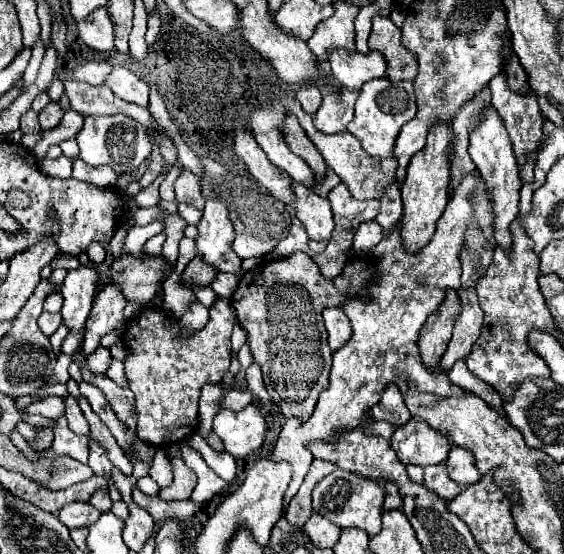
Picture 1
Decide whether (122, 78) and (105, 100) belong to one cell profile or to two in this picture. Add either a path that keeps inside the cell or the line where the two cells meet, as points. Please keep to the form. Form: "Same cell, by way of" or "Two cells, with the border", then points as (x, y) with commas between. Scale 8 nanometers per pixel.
Two cells, with the border (103, 85), (106, 85), (118, 98), (122, 98), (126, 102), (131, 102), (144, 108), (149, 107)

